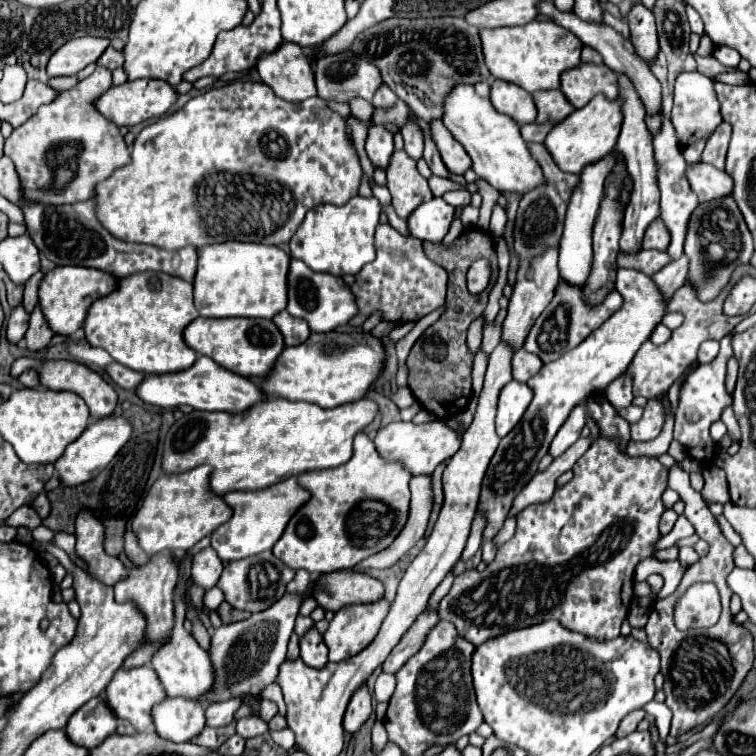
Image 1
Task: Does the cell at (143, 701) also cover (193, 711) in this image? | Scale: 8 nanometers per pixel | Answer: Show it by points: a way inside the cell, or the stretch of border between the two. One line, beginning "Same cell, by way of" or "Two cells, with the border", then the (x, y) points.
Two cells, with the border (154, 731), (153, 719), (151, 716), (153, 706), (165, 700), (166, 697)

